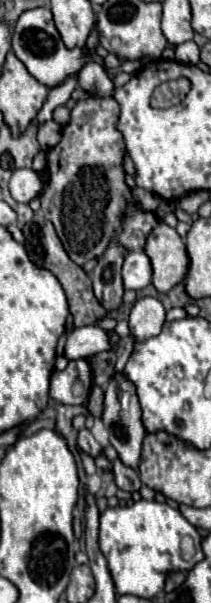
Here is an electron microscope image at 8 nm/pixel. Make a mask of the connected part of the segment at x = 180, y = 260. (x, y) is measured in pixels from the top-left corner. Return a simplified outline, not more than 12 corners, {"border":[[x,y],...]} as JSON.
{"border":[[160,222],[146,242],[152,284],[168,292],[186,278],[186,244]]}

